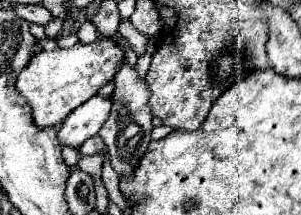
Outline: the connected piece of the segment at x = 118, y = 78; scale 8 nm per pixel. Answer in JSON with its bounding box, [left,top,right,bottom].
[99,60,153,176]

